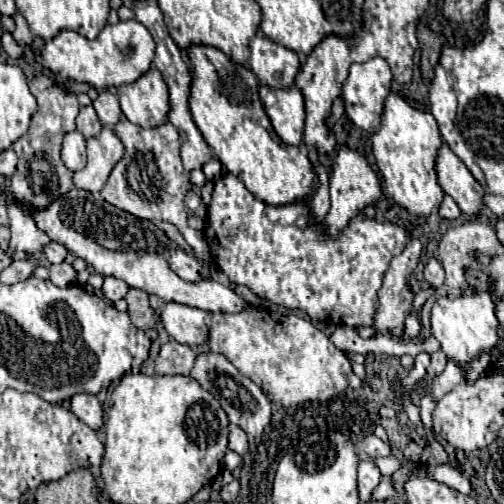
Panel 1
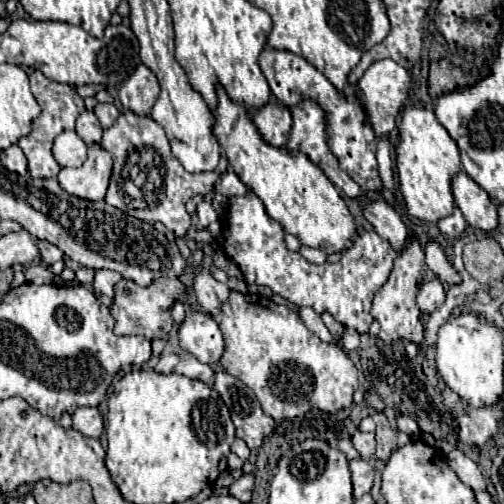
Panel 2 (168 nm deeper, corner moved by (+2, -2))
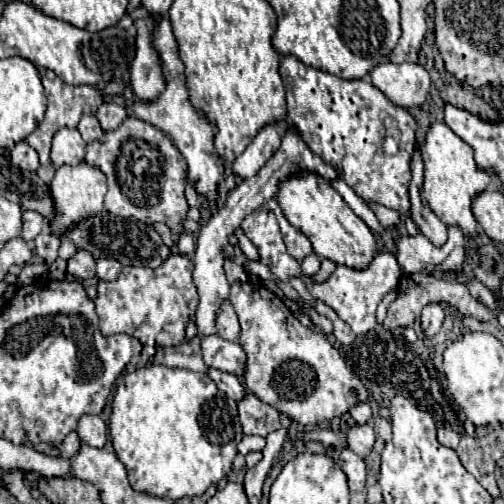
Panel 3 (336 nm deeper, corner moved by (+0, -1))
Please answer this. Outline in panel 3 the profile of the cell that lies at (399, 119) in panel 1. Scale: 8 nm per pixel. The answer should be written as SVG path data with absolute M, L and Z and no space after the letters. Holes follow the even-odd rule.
M434 121L430 123L424 143L420 147L424 161L424 199L436 217L446 225L458 225L464 229L468 237L476 235L476 219L472 215L472 197L486 189L492 175L486 171L478 171L474 163L474 153L468 143L464 143L446 123Z

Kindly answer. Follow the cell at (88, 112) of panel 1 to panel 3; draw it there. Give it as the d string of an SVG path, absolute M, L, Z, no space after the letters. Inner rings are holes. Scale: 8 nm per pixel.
M84 115L80 119L80 123L78 123L78 131L80 131L80 135L82 135L82 139L86 143L104 137L104 131L102 131L102 127L100 127L100 123L98 123L98 119L94 115Z

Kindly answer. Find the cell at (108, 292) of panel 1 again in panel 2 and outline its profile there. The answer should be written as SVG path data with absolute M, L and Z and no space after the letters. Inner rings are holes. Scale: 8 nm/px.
M96 270L94 276L94 292L96 294L106 294L106 296L114 296L114 284L120 280L122 276L118 272L110 272L110 270Z

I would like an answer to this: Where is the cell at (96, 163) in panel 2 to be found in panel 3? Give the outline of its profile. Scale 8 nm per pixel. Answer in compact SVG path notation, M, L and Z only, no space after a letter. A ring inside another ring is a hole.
M82 161L80 165L76 167L70 167L70 165L62 165L52 183L50 183L50 191L52 191L52 197L54 197L54 203L56 203L56 211L58 211L58 217L56 221L50 223L50 229L54 235L60 235L64 233L72 223L80 221L80 219L86 219L88 215L96 215L102 211L102 201L104 201L104 195L106 195L106 175L96 167L96 165L90 165L86 161Z

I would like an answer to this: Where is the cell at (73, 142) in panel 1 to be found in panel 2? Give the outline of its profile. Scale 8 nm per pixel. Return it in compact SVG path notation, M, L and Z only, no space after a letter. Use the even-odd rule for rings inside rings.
M74 130L56 136L52 154L60 166L82 166L86 162L86 144Z

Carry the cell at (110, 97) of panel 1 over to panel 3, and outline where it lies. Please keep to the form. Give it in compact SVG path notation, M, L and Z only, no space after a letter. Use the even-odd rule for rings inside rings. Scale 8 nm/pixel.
M104 103L104 105L98 107L96 117L98 117L98 121L100 121L100 125L102 125L104 131L112 131L112 129L120 127L120 123L124 123L124 119L128 117L128 113L118 103Z

